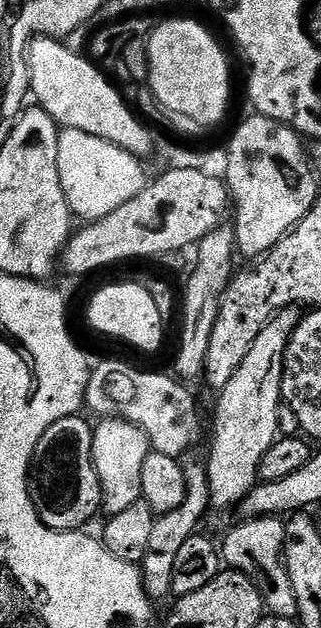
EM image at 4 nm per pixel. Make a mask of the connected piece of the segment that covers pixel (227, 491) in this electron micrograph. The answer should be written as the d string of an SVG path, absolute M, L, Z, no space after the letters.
M296 309L281 310L255 336L255 344L243 356L235 376L216 395L217 415L213 418L213 447L209 450L209 505L214 511L240 507L259 479L259 464L267 448L276 442L277 413L281 401L281 377L287 344L295 332L299 314Z

